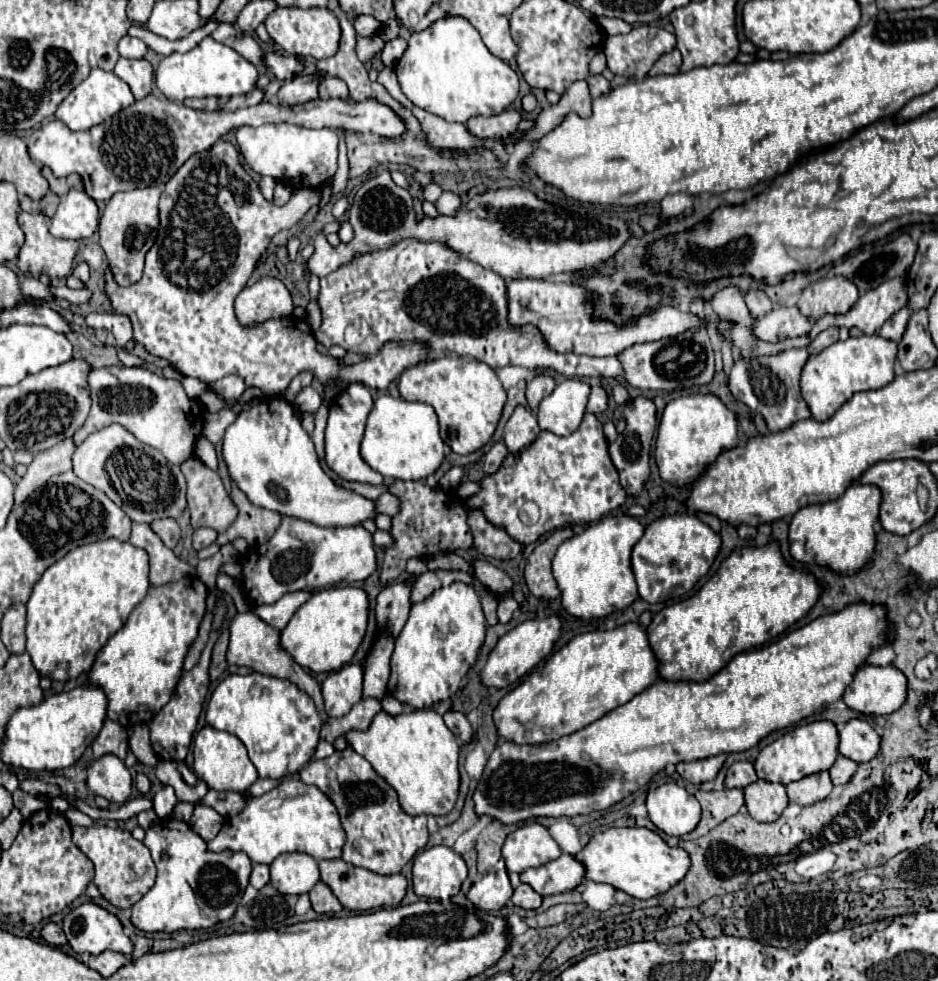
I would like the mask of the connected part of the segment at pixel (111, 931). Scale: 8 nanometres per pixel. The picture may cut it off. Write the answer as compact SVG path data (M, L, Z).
M84 903L72 909L64 917L62 929L70 947L80 955L100 955L102 951L132 955L134 951L132 941L122 931L122 923L112 913L94 903Z

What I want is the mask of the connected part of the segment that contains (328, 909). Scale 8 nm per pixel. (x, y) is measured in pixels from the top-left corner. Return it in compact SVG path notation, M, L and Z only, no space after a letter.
M318 881L314 885L314 889L310 891L310 903L312 903L312 909L316 913L338 913L338 911L342 911L340 901L334 897L330 887L322 881Z

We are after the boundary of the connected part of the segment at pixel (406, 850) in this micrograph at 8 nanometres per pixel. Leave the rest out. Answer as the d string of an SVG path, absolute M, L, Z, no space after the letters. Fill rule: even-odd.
M352 747L334 751L334 755L326 759L310 761L310 765L302 769L300 777L306 785L316 785L324 791L336 805L346 831L346 845L342 851L342 859L346 863L380 875L392 875L400 873L400 869L428 843L426 815L412 817L404 813L394 789L378 777L372 765Z

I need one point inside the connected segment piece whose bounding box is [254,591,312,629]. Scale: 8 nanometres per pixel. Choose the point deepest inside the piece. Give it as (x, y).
(277, 614)

